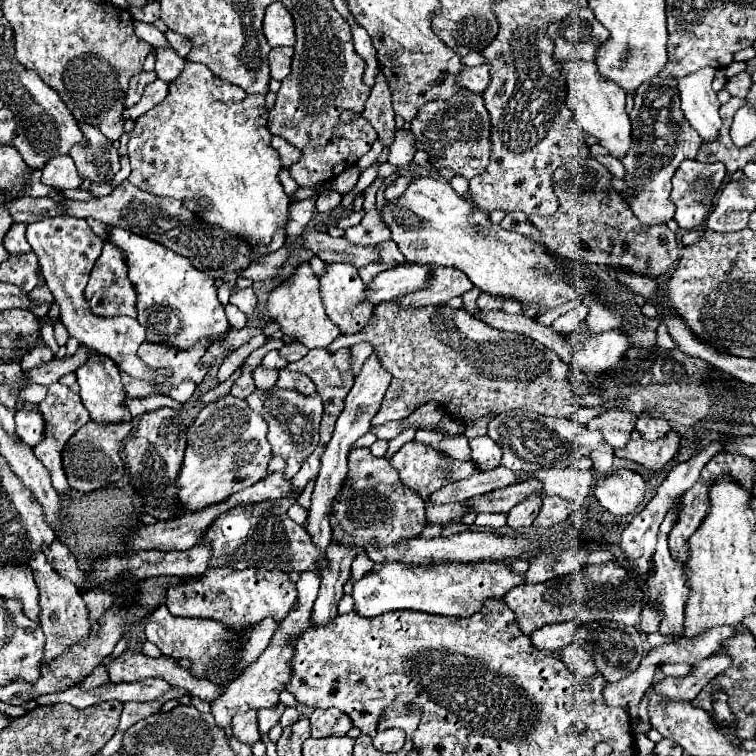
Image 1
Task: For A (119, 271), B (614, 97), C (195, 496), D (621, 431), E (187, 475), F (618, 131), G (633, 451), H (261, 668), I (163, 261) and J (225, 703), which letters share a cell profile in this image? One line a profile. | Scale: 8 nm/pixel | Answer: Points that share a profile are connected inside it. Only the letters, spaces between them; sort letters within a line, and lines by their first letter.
A
B F
C E
D
G
H J
I

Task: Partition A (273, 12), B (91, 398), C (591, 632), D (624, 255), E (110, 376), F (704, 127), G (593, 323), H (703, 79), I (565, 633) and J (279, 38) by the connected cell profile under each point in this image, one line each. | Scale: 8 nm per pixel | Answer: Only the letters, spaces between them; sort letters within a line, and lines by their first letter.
A J
B E
C
D
F H
G
I

